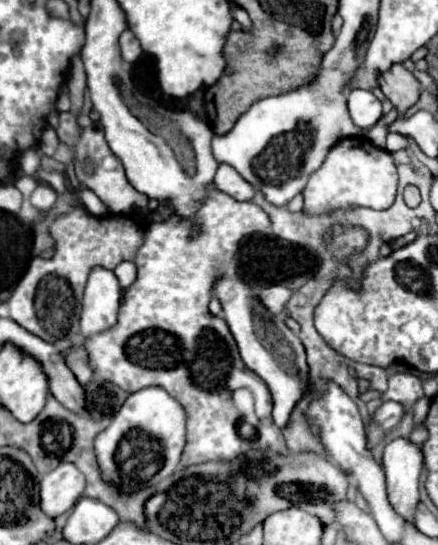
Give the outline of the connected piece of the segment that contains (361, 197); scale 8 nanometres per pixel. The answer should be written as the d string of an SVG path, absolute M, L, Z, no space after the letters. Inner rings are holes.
M351 136L339 140L319 170L315 170L303 190L305 212L323 214L335 208L367 206L373 210L387 210L397 194L397 168L387 150L373 146L365 136Z

